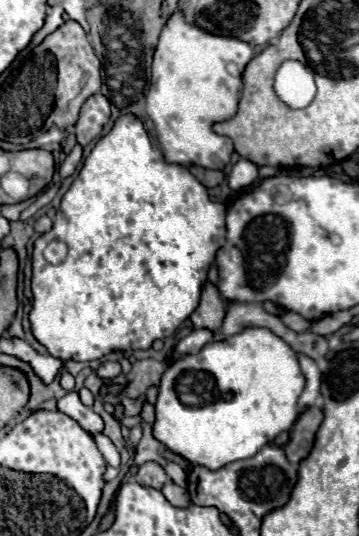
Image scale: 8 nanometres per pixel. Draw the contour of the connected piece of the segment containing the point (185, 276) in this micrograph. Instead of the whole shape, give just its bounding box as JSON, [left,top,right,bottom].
[30,115,226,361]

